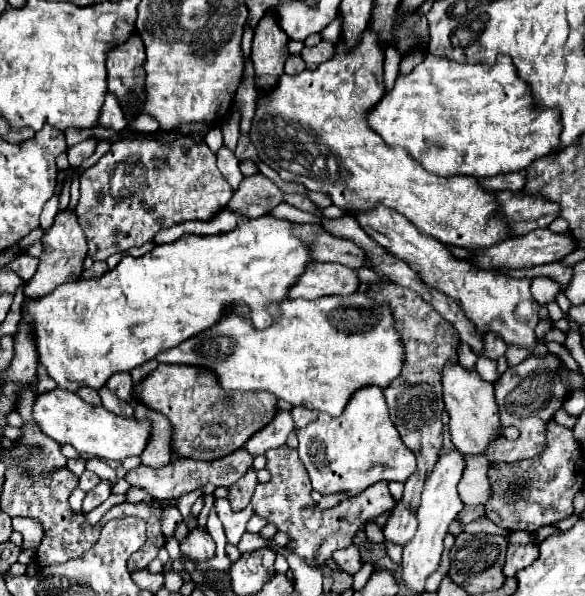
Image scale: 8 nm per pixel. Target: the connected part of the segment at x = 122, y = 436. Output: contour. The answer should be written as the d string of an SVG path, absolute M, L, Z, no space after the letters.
M54 388L36 398L34 420L40 430L58 444L72 444L78 454L90 454L92 458L108 462L122 462L128 456L140 456L152 434L152 424L148 420L122 418L118 414L108 412L104 406L86 404L78 394L60 388Z

